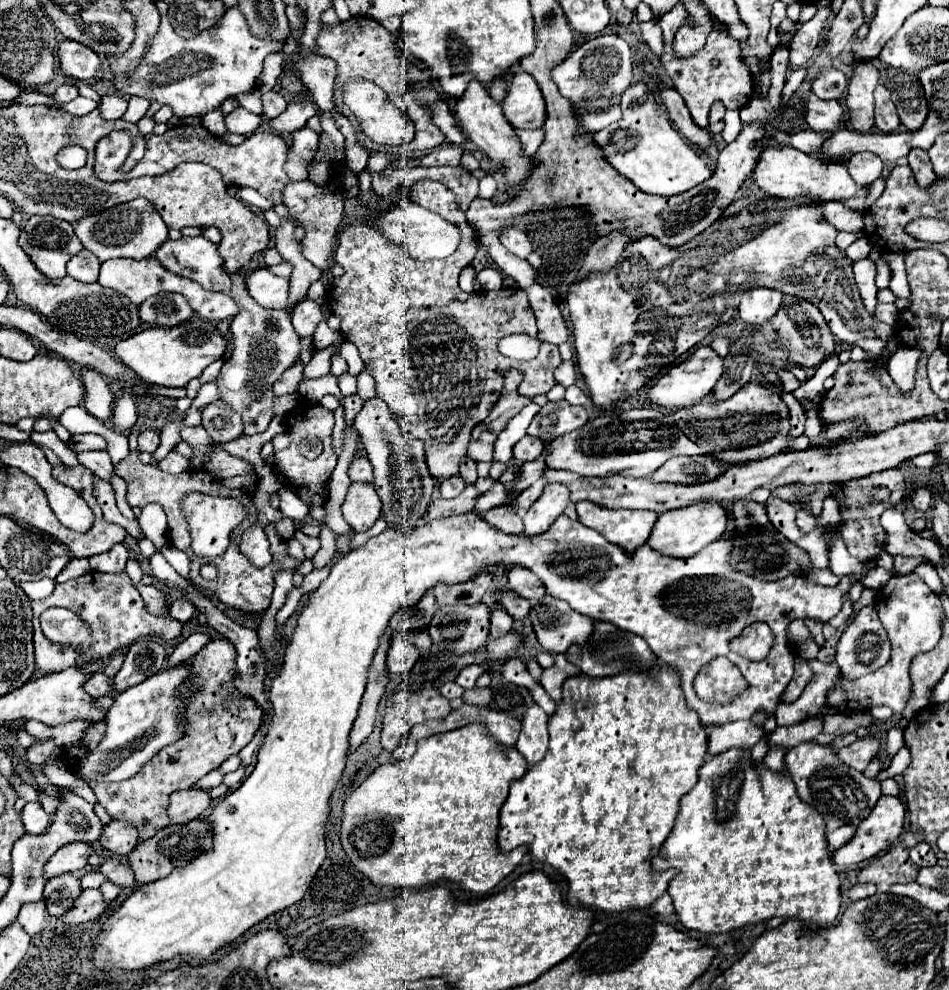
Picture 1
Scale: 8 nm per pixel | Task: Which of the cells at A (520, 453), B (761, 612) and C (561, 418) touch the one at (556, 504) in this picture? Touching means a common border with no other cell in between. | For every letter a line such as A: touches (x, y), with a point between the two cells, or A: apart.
A: apart
B: touches (544, 530)
C: apart

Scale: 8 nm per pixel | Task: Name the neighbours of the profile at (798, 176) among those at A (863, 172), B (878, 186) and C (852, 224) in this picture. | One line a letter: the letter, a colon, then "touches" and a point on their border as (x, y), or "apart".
A: touches (851, 177)
B: touches (866, 199)
C: touches (842, 204)

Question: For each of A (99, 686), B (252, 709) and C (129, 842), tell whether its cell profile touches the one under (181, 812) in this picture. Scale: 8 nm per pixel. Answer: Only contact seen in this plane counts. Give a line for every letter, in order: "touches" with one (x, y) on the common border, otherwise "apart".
A: apart
B: touches (168, 800)
C: apart

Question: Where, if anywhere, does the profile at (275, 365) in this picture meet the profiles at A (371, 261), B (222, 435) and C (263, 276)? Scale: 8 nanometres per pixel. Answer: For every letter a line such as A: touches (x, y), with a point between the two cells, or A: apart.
A: apart
B: touches (235, 412)
C: touches (260, 304)

